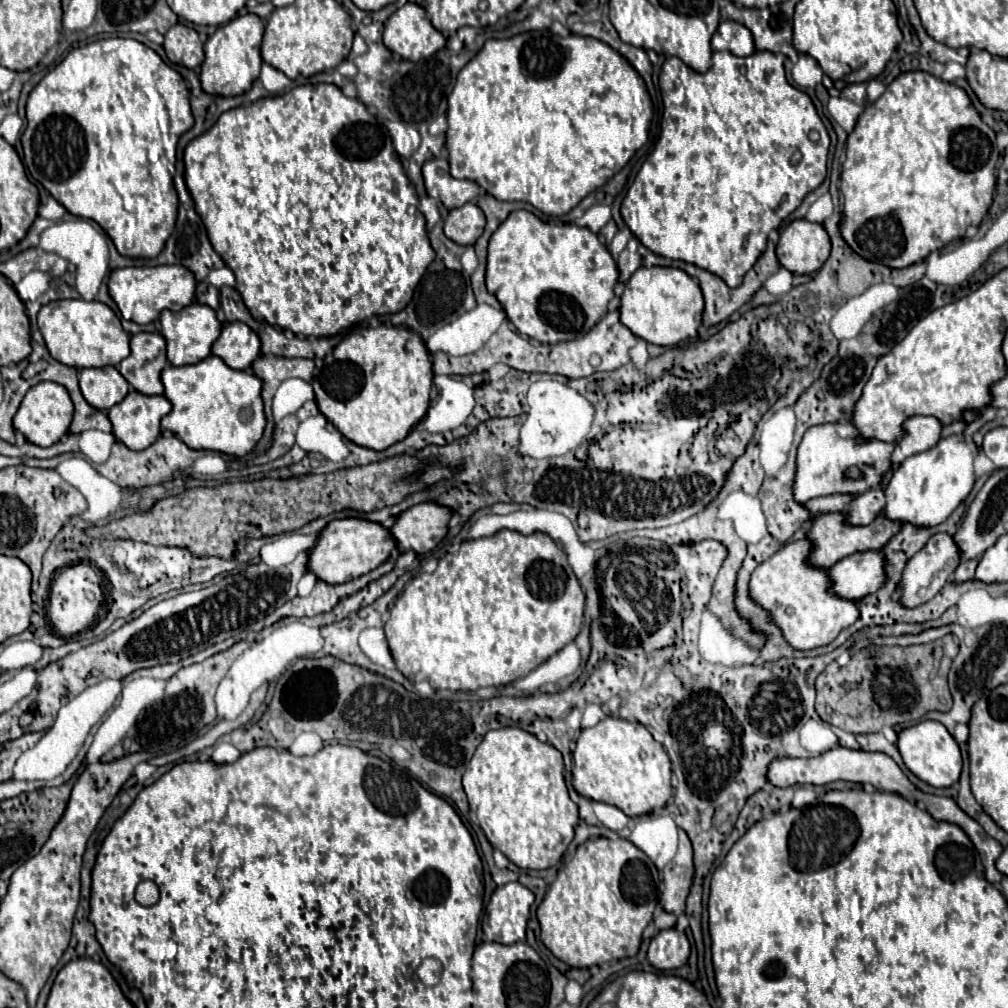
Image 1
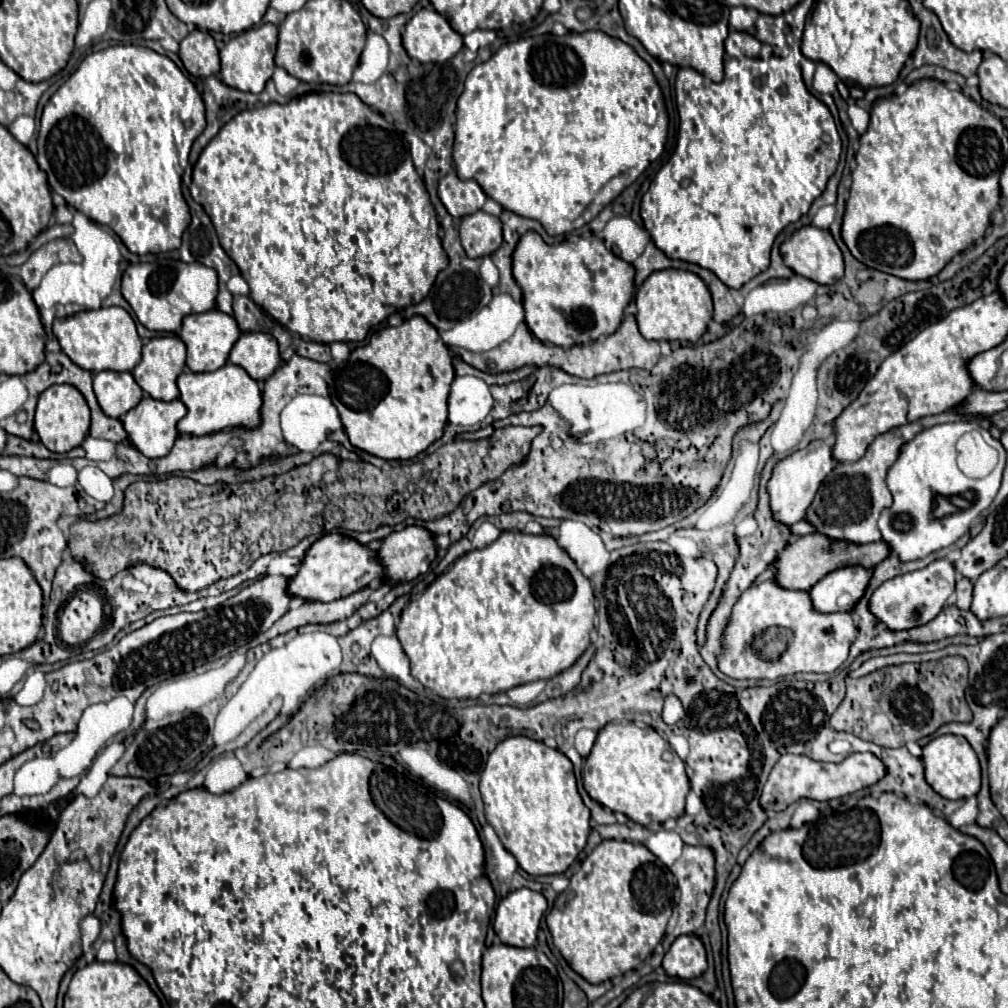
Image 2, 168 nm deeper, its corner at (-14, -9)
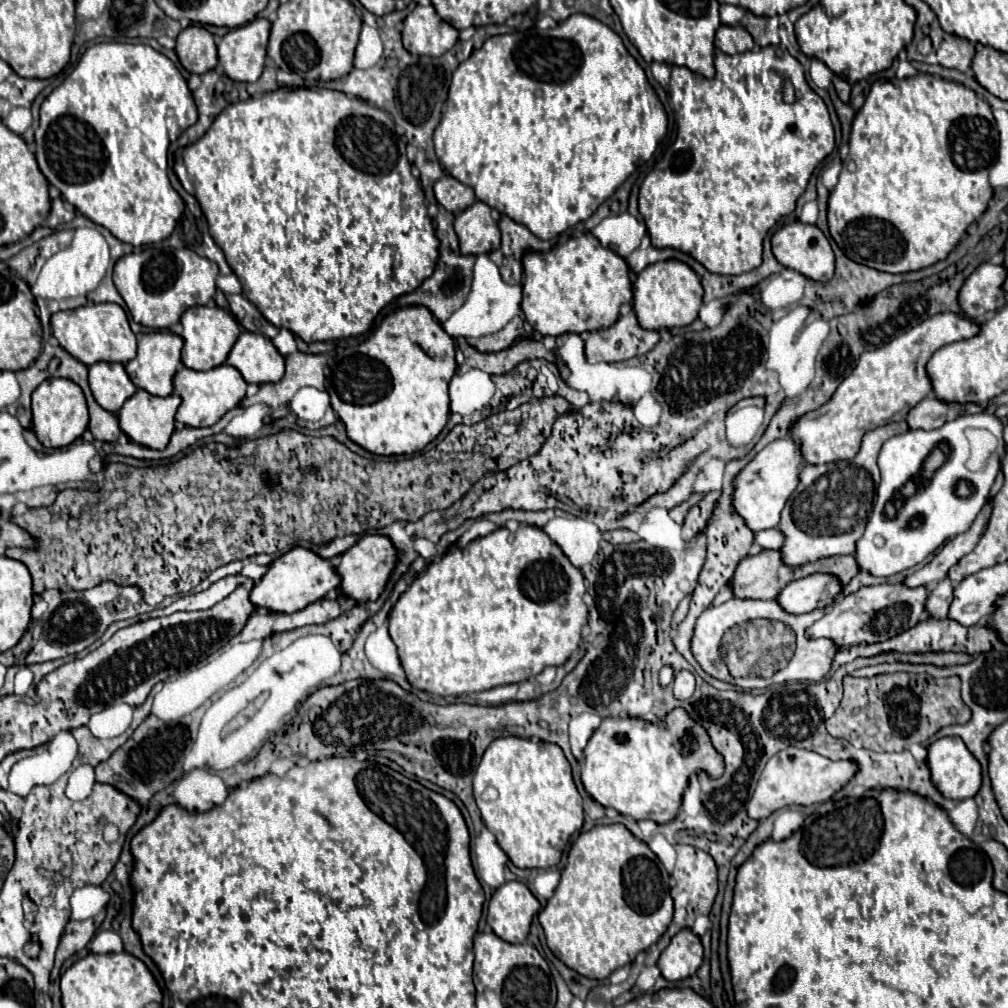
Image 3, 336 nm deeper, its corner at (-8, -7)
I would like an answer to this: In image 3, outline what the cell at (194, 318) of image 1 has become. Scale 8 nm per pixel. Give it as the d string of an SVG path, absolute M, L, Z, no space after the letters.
M194 306L184 312L180 322L182 322L182 338L184 338L182 362L186 368L192 368L192 370L212 370L220 364L224 364L228 352L232 350L236 338L242 332L240 324L226 310L222 310L218 306L214 306L214 308Z

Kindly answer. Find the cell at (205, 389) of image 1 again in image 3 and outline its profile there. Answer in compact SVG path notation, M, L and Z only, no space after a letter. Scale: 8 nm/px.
M228 364L216 366L208 372L196 372L190 368L180 368L174 376L174 392L180 394L182 404L176 412L176 420L186 426L212 426L216 424L228 410L236 408L240 400L246 396L246 382L240 372Z

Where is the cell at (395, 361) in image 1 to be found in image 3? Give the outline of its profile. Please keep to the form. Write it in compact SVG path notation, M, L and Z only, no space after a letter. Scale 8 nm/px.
M406 306L388 314L382 324L364 340L346 346L330 360L326 390L332 408L346 426L350 440L372 454L414 454L430 444L450 418L448 382L456 372L456 344L434 314L424 306Z

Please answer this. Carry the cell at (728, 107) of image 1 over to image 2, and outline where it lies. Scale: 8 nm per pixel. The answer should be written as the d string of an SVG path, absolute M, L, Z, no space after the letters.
M770 56L768 60L758 60L758 58L728 58L724 62L726 74L722 82L712 82L712 80L704 80L704 76L700 72L696 72L694 68L682 68L676 76L676 106L678 106L678 114L680 114L680 128L678 128L678 142L676 142L676 150L670 156L670 160L660 168L660 172L656 174L654 182L650 184L648 192L642 198L642 206L640 206L640 216L644 220L644 228L650 232L652 242L666 252L666 256L674 258L674 260L684 260L684 262L692 262L698 264L710 272L714 272L726 286L730 288L742 288L742 284L746 284L750 278L754 278L758 272L764 272L770 264L770 250L772 244L776 240L776 236L792 222L800 220L800 216L808 214L812 202L824 192L826 182L830 180L830 176L836 172L840 154L842 154L842 140L840 134L836 130L834 118L830 114L830 110L818 100L814 98L802 80L802 72L800 68L780 56Z

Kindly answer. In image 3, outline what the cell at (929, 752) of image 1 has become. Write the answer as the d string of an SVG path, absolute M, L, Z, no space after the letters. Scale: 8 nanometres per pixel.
M956 736L940 738L928 748L928 766L932 782L942 796L952 800L974 798L982 784L980 762Z

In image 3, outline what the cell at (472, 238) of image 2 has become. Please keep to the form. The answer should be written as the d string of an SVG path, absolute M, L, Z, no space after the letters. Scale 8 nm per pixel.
M478 200L456 216L454 230L458 234L462 254L488 254L500 246L500 230L492 220L490 210L492 208L488 204Z

